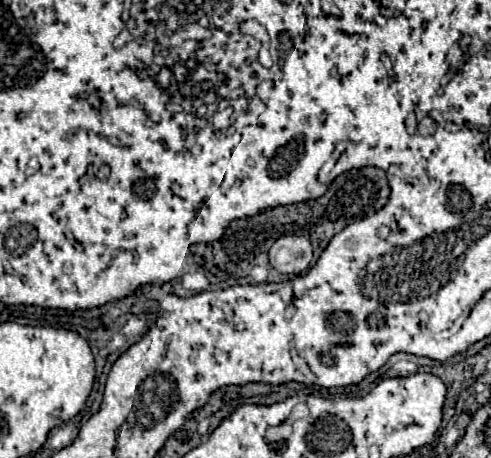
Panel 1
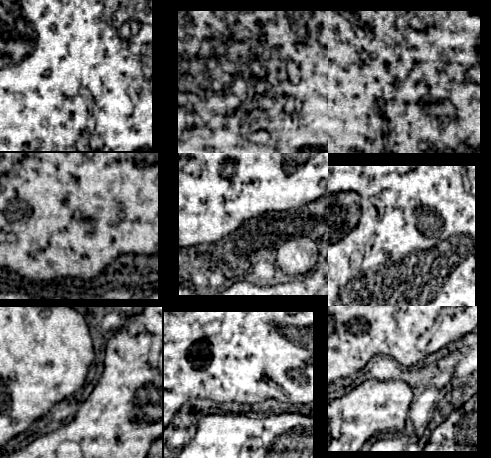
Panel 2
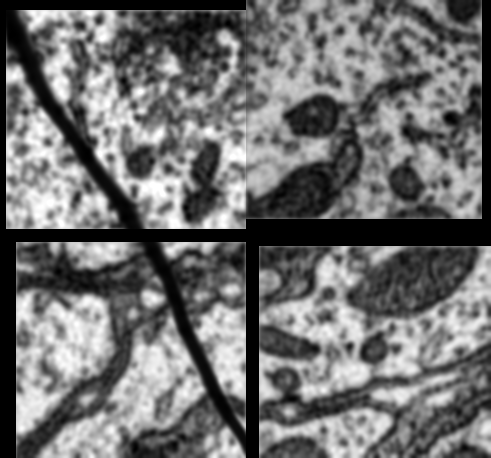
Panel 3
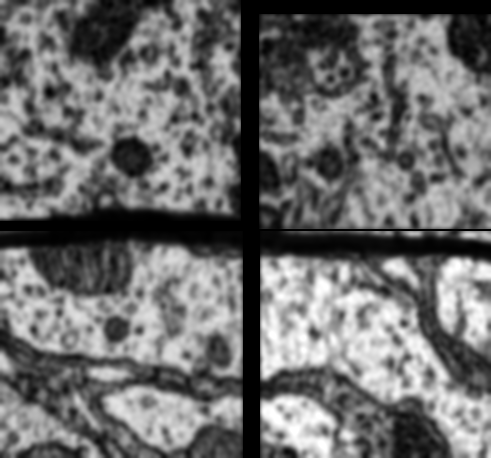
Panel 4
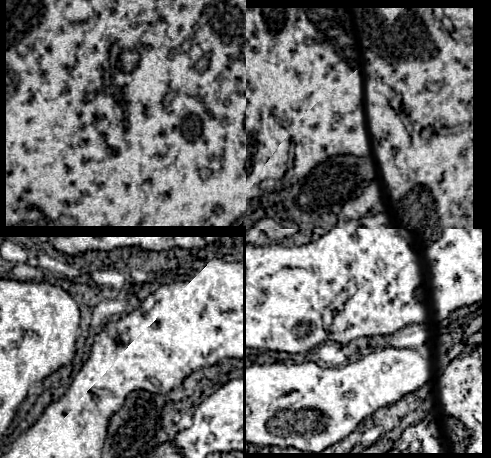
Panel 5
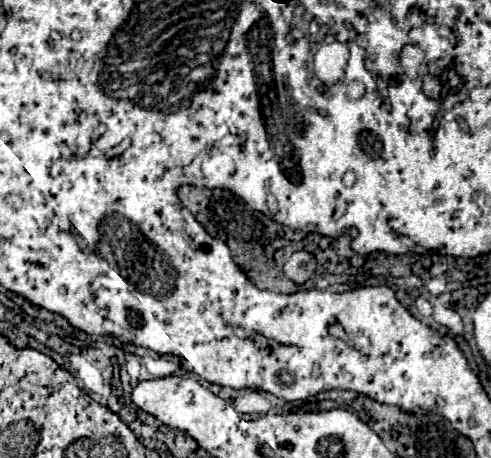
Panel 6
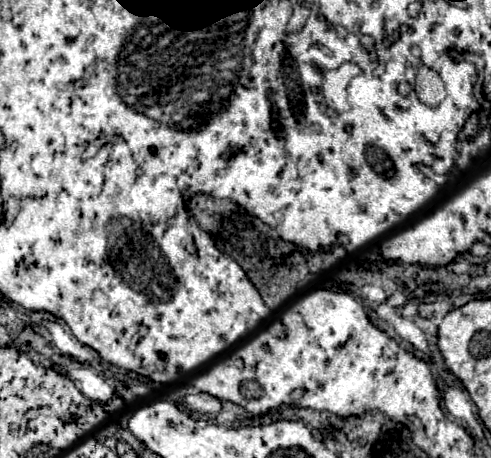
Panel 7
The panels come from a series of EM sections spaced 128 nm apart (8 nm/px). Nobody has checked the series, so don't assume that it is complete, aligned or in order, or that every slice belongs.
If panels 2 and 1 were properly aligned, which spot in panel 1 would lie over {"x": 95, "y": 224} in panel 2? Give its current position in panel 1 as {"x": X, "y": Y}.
{"x": 96, "y": 247}

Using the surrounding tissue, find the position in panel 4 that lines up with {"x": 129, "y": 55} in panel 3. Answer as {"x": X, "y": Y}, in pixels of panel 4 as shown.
{"x": 342, "y": 71}

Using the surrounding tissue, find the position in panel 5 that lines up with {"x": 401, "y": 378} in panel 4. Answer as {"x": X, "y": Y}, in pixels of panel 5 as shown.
{"x": 148, "y": 381}

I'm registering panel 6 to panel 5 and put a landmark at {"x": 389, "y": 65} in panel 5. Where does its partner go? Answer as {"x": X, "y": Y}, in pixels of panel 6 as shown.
{"x": 142, "y": 100}

